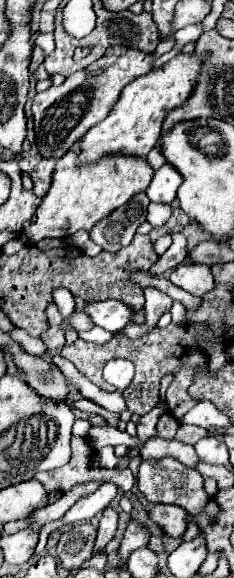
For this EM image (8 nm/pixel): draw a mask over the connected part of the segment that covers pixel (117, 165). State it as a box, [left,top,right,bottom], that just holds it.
[20,141,154,245]

